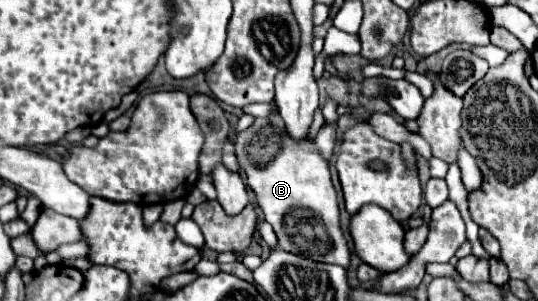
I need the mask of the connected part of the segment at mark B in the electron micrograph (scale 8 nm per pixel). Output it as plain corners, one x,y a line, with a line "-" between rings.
278,112
274,118
270,118
270,124
258,124
258,120
254,120
254,124
248,130
238,134
234,144
236,144
238,164
246,172
246,184
256,192
256,196
258,196
256,204
258,204
258,208
262,208
266,222
274,228
274,232
278,236
278,246
286,252
300,254
300,256
306,256
316,262
326,262
326,264
330,262
330,264
348,268
350,266
350,248
348,248
348,242
340,228
340,208
338,208
336,190
332,186
328,164
320,156
316,144
312,144
308,140
294,142
284,132
284,122
278,116

